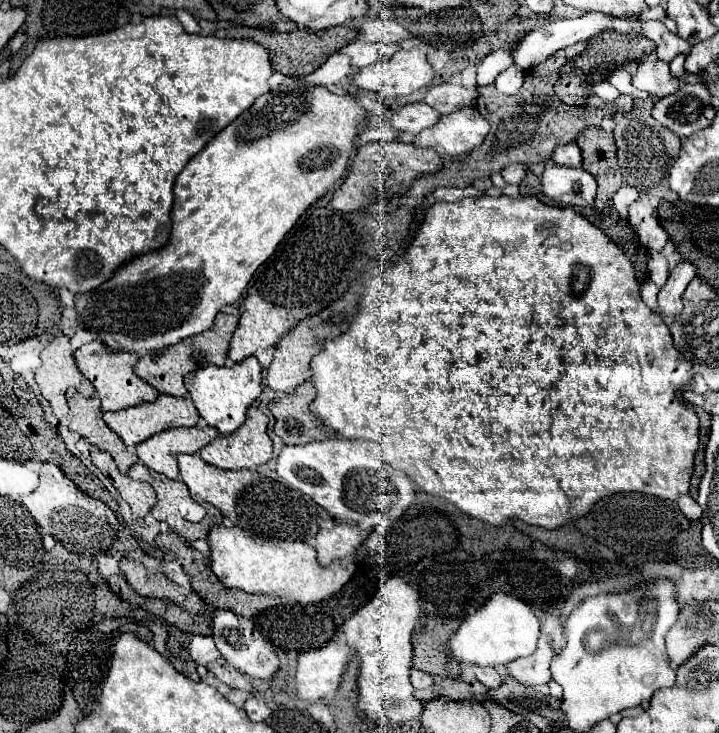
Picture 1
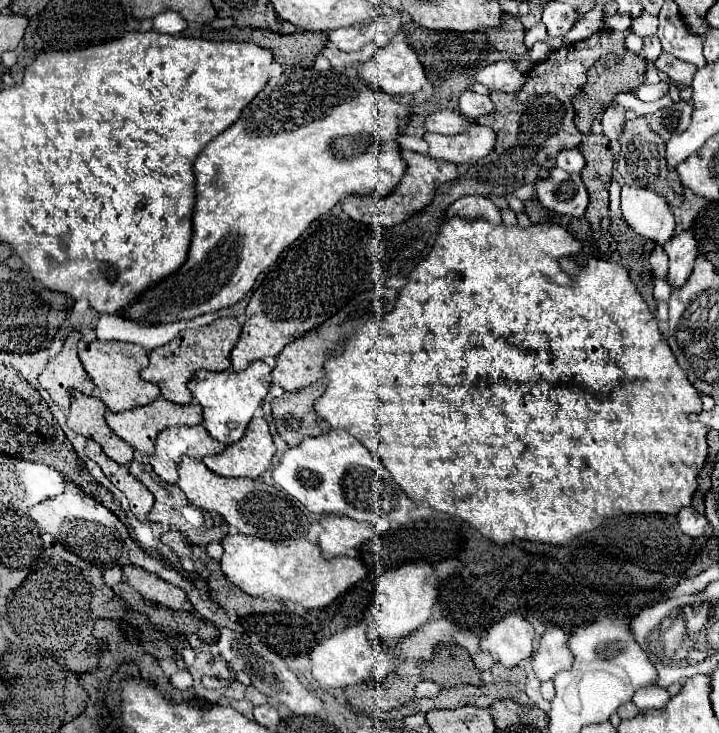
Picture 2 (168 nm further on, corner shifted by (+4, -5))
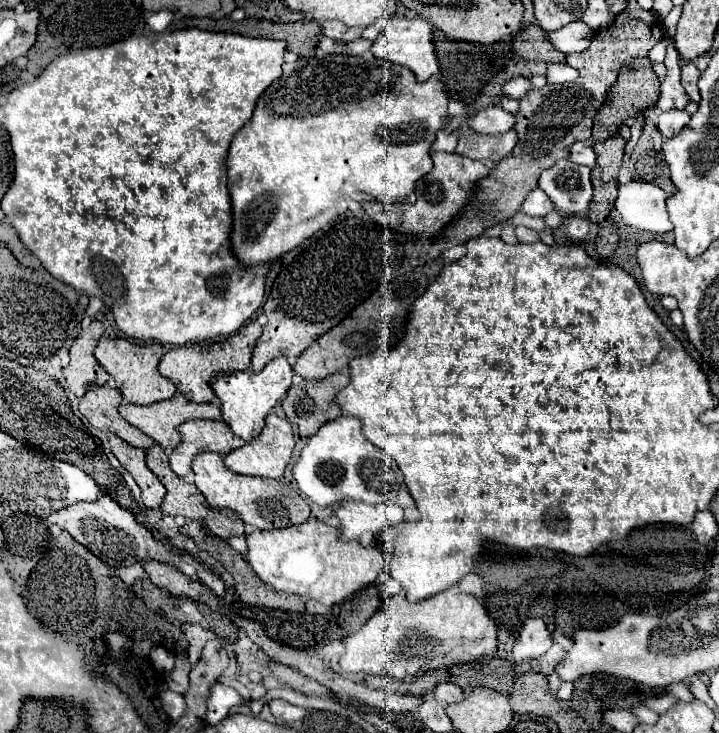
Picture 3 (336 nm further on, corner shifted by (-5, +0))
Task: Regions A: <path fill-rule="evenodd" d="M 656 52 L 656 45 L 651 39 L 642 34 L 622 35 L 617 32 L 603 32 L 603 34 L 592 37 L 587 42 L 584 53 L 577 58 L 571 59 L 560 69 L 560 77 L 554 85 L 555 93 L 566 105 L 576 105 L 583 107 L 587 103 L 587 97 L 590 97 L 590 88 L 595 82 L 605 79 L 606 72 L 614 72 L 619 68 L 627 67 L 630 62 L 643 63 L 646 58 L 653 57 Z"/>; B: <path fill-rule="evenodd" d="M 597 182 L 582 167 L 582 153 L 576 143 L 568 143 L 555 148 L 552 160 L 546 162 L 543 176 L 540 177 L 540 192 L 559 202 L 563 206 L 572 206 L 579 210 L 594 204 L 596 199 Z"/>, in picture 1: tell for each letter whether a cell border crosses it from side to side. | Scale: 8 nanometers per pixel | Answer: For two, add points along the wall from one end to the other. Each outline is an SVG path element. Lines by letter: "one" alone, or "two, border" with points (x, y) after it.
A: one
B: two, border (551, 161), (561, 165), (581, 167)

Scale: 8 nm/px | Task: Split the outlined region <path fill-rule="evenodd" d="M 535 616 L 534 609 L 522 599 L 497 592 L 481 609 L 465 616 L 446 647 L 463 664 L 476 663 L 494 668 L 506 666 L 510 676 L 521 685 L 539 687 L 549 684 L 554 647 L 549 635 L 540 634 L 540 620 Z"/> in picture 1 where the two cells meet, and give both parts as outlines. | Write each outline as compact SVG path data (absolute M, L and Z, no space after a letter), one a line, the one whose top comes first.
M497 592L478 609L465 616L459 629L449 639L446 647L463 664L501 667L535 653L540 636L540 620L534 609L522 599L505 592Z
M540 634L535 653L530 657L521 657L506 665L510 676L521 685L539 687L549 684L552 680L551 660L554 657L554 647L549 635Z

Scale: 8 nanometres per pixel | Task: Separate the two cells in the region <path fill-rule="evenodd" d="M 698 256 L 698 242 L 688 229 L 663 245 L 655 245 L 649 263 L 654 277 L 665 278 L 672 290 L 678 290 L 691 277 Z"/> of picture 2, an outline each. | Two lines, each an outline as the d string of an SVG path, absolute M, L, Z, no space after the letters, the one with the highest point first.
M688 229L671 237L671 240L662 246L668 256L668 271L665 279L672 290L681 289L691 277L695 260L699 256L695 235Z
M655 245L651 251L649 263L654 277L665 278L668 271L668 256L662 245Z

